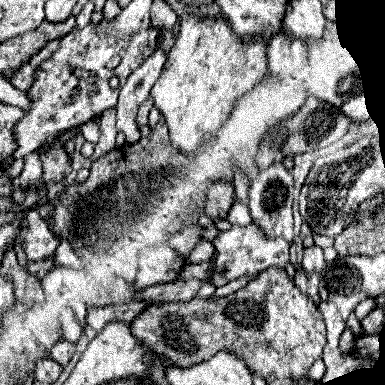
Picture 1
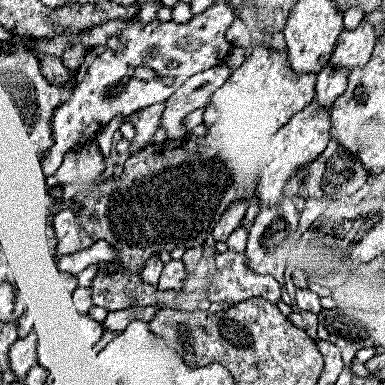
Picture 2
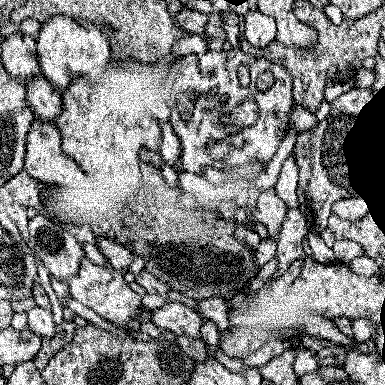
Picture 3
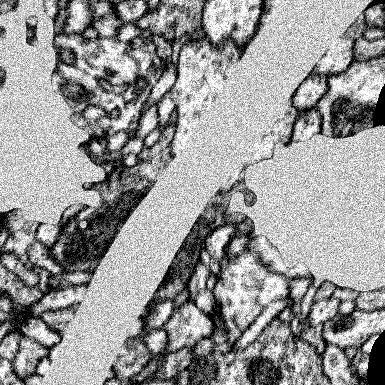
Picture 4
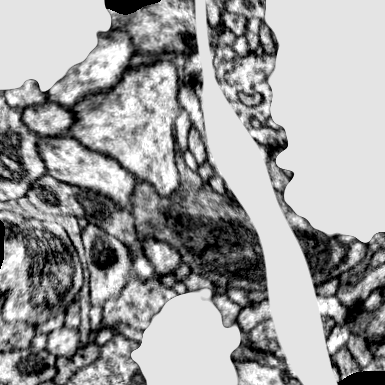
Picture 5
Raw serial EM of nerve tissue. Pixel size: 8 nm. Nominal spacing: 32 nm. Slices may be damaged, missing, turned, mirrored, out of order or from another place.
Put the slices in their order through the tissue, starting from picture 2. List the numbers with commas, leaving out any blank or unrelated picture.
2, 1, 5, 4, 3

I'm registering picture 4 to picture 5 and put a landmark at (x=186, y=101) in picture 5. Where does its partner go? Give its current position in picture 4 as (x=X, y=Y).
(x=165, y=85)

